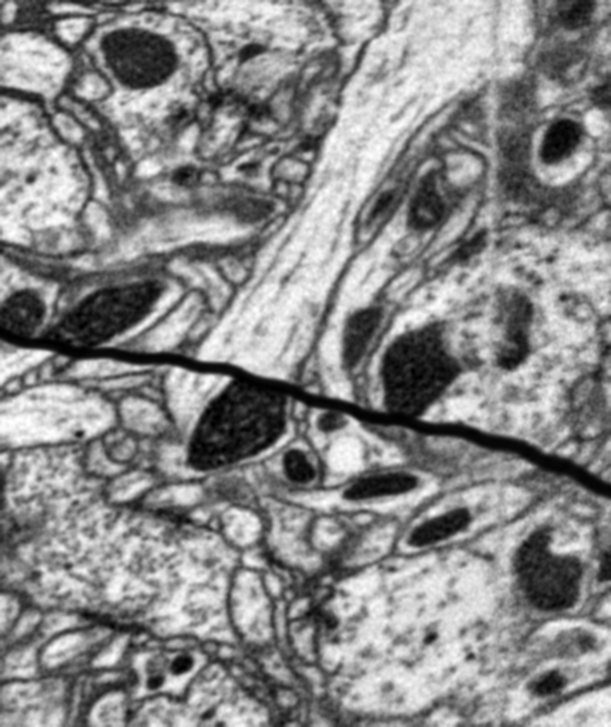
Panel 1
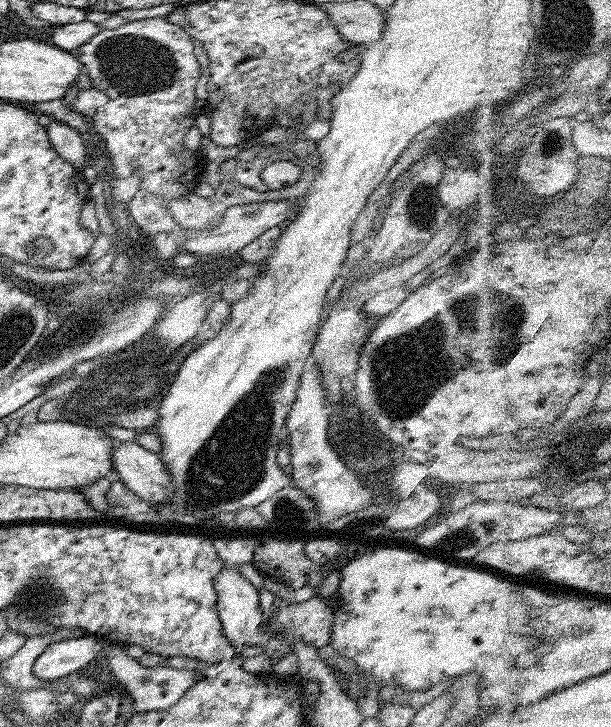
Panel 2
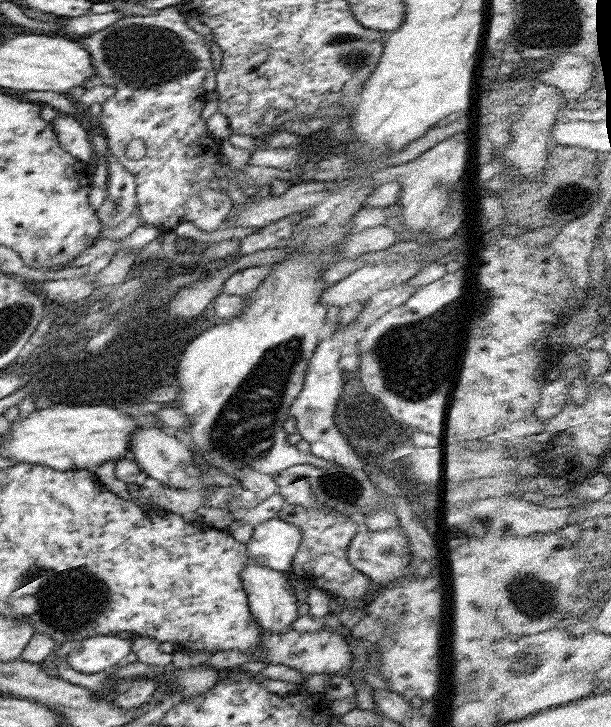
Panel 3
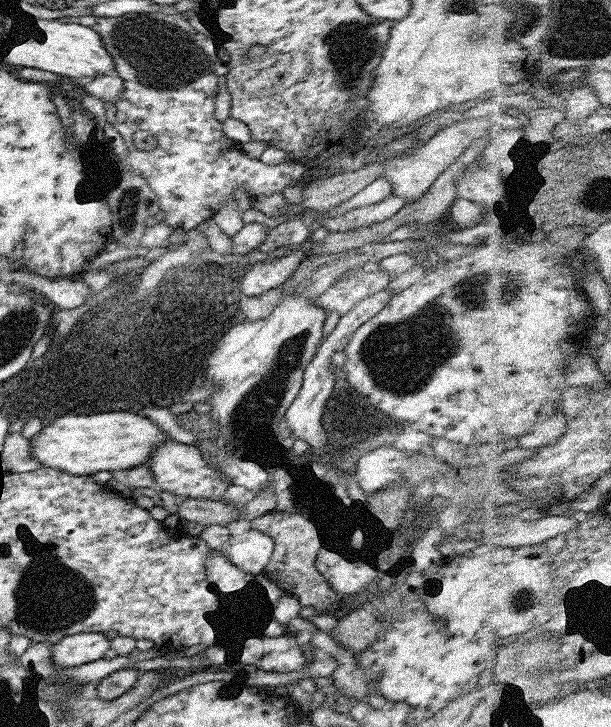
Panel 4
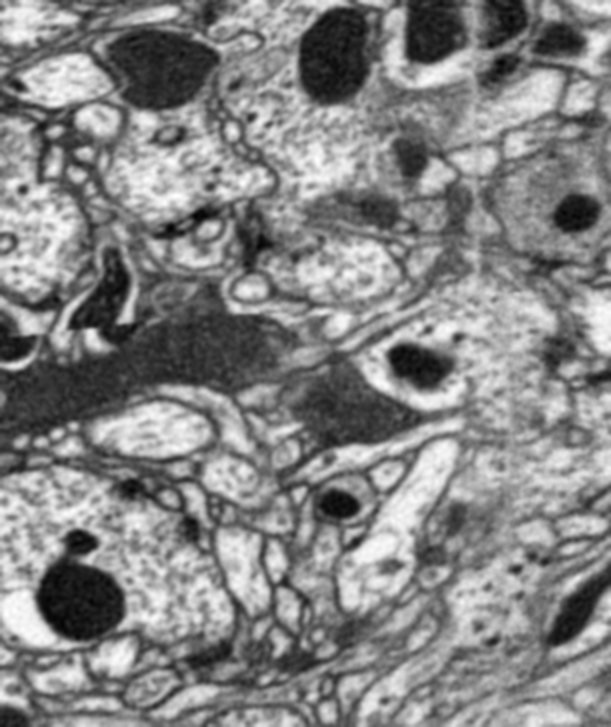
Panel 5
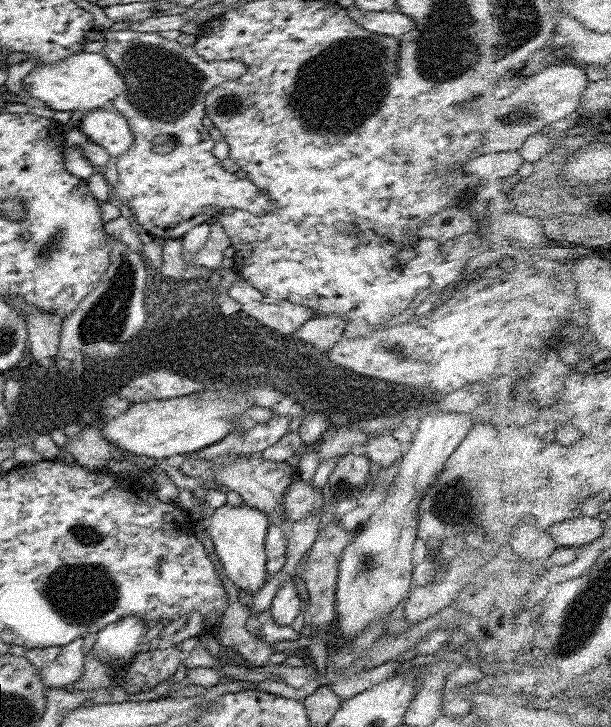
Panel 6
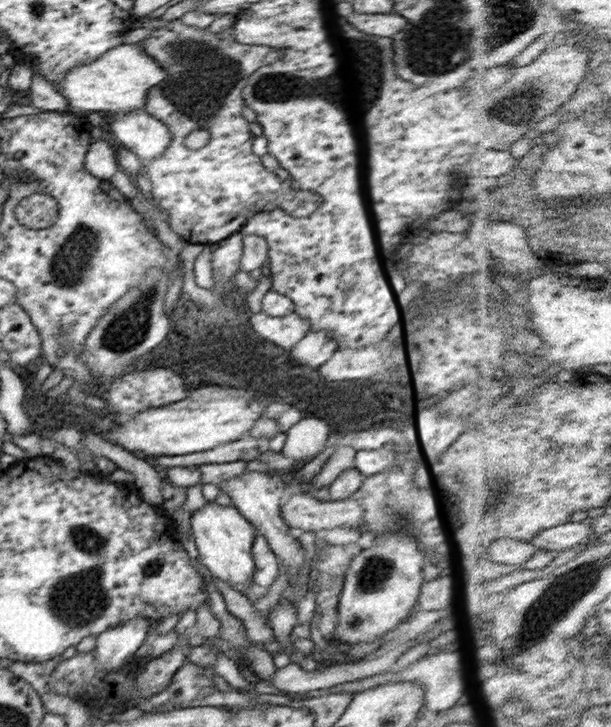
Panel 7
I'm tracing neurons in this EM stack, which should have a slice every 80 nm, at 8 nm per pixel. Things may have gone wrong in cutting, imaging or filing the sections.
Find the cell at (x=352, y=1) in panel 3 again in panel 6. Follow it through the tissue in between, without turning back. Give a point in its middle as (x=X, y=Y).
(x=395, y=24)

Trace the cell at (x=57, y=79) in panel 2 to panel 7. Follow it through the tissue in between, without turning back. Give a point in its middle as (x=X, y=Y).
(x=118, y=83)

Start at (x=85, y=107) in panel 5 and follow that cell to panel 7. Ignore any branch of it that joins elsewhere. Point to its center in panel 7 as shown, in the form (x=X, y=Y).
(x=138, y=131)

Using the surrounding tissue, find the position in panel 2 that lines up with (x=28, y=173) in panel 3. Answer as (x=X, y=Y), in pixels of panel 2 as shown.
(x=27, y=186)

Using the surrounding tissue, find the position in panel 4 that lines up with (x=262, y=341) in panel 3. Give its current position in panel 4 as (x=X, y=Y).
(x=274, y=337)

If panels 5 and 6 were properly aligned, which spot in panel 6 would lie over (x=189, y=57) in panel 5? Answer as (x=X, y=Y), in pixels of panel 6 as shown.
(x=180, y=70)

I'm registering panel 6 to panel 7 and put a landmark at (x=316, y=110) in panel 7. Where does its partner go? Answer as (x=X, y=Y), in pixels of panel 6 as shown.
(x=272, y=126)

